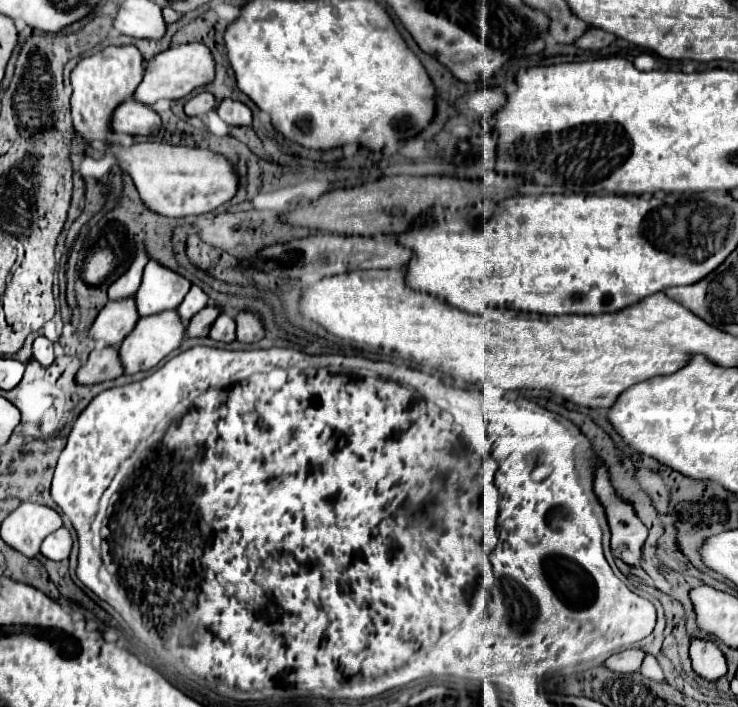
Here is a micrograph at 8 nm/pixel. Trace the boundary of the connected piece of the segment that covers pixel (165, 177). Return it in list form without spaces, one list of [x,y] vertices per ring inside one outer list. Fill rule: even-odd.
[[[112,141],[108,149],[116,157],[120,169],[132,177],[146,207],[164,217],[210,213],[218,205],[232,199],[238,187],[238,175],[234,173],[230,163],[222,155],[216,155],[208,149],[174,147],[150,141],[132,143],[130,147]]]

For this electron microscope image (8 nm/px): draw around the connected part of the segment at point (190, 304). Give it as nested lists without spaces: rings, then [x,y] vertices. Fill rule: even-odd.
[[[192,285],[190,291],[186,293],[184,301],[178,305],[176,311],[178,311],[182,323],[188,325],[188,321],[190,321],[200,309],[204,309],[206,305],[208,305],[208,297],[206,297],[206,293],[204,293],[198,285]]]

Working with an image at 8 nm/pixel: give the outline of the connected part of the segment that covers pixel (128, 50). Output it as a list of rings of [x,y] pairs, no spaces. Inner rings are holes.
[[[108,45],[102,51],[82,57],[70,73],[72,121],[84,141],[104,141],[110,131],[110,115],[118,103],[132,97],[144,75],[144,57],[134,45]]]

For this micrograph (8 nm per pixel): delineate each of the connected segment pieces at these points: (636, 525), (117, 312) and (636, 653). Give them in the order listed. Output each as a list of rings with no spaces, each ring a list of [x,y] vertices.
[[[602,465],[596,471],[596,481],[594,481],[594,491],[602,505],[606,507],[610,531],[612,531],[612,549],[618,553],[622,561],[628,565],[638,565],[640,559],[640,549],[642,543],[648,535],[646,527],[640,523],[636,513],[628,503],[624,503],[620,497],[616,497],[610,479],[608,479],[608,469]]]
[[[126,299],[126,303],[106,303],[92,323],[88,337],[100,345],[118,349],[138,319],[140,317],[134,311],[134,299]]]
[[[626,649],[622,653],[616,653],[616,655],[608,657],[604,665],[612,671],[618,671],[618,673],[636,673],[636,671],[640,671],[642,661],[644,661],[644,651]]]

